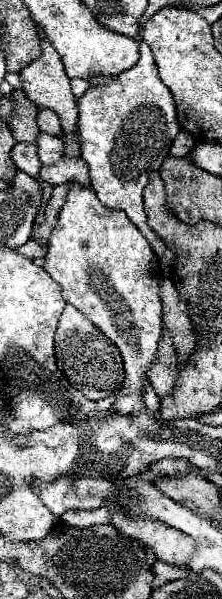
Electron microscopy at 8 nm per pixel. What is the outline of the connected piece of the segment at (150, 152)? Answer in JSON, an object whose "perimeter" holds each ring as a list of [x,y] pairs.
{"perimeter":[[[143,40],[139,46],[141,46],[141,58],[131,70],[125,70],[123,74],[119,74],[117,80],[111,84],[91,86],[77,100],[81,158],[61,158],[59,162],[51,166],[41,166],[37,182],[39,182],[39,188],[43,188],[43,182],[47,184],[79,182],[83,186],[91,186],[103,206],[125,212],[127,218],[141,230],[141,234],[145,234],[153,252],[159,258],[163,256],[163,272],[170,277],[175,254],[171,252],[171,248],[167,248],[165,252],[165,242],[147,224],[147,216],[143,210],[143,188],[147,186],[149,174],[153,170],[159,170],[167,154],[187,156],[195,148],[195,138],[191,138],[187,130],[179,132],[175,100],[169,88],[161,82],[157,74],[151,48]]]}

